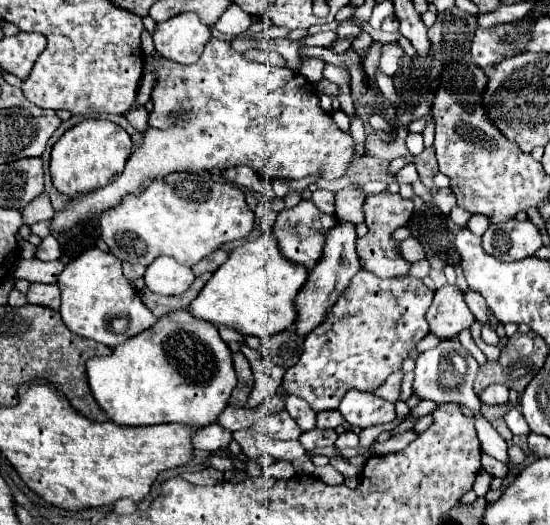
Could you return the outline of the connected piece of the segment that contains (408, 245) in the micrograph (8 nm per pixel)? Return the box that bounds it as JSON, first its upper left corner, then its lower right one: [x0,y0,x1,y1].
[400,238,426,262]

